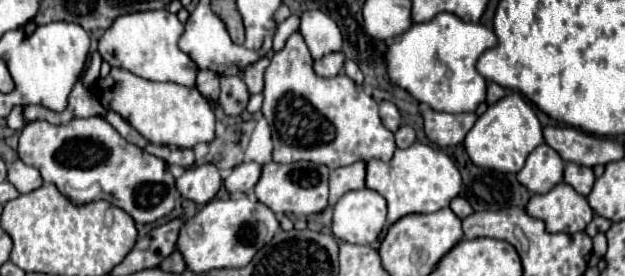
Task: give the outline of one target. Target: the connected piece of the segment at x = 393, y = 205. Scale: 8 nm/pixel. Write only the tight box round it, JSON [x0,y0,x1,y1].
[366,141,462,240]

